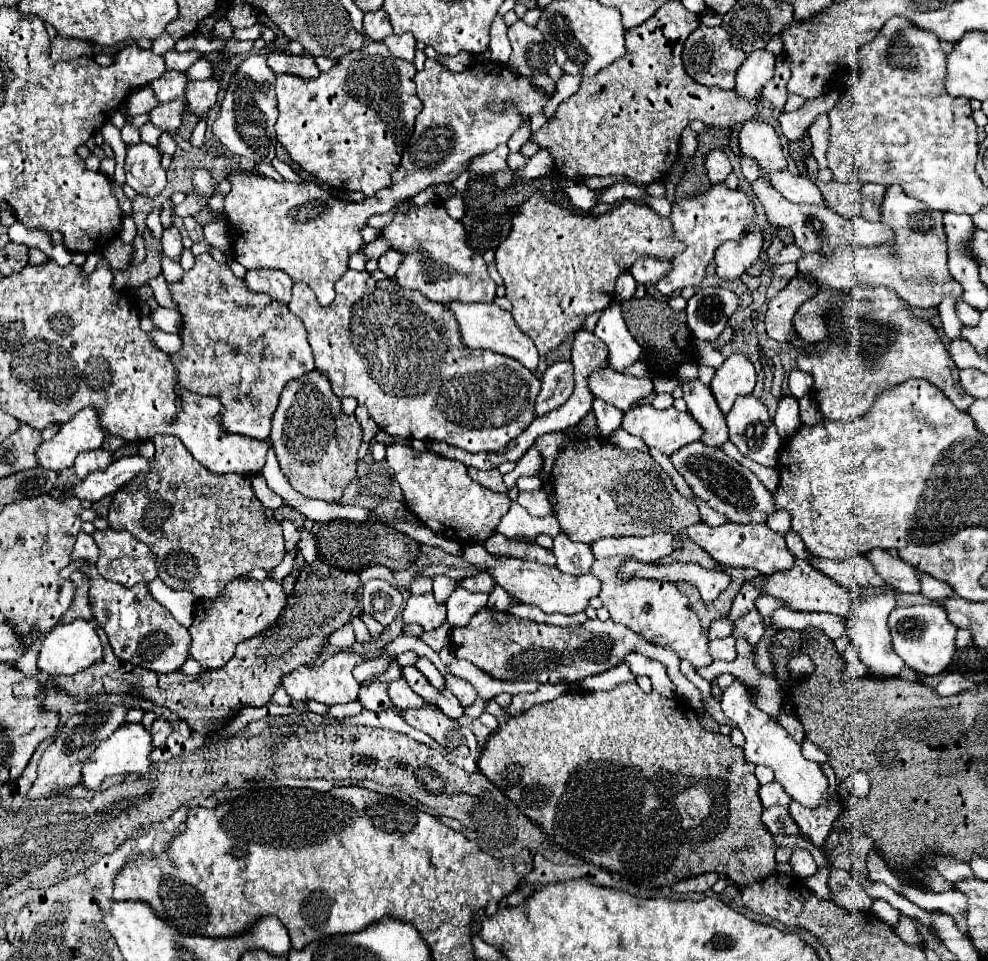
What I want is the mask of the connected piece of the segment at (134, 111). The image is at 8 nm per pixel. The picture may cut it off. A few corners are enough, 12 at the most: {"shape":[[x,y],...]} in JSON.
{"shape":[[150,86],[130,94],[130,114],[150,114],[160,102]]}

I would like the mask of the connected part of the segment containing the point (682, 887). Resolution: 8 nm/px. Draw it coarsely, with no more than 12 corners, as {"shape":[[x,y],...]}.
{"shape":[[716,872],[680,880],[674,892],[708,892],[720,876]]}

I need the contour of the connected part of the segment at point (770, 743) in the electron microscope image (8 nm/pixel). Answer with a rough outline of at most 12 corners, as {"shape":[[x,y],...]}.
{"shape":[[740,678],[724,714],[746,736],[744,758],[770,766],[784,790],[818,806],[828,780]]}

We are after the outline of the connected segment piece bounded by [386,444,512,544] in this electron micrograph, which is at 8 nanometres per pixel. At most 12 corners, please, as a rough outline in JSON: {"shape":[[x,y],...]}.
{"shape":[[388,446],[408,510],[482,544],[512,504],[428,450]]}

